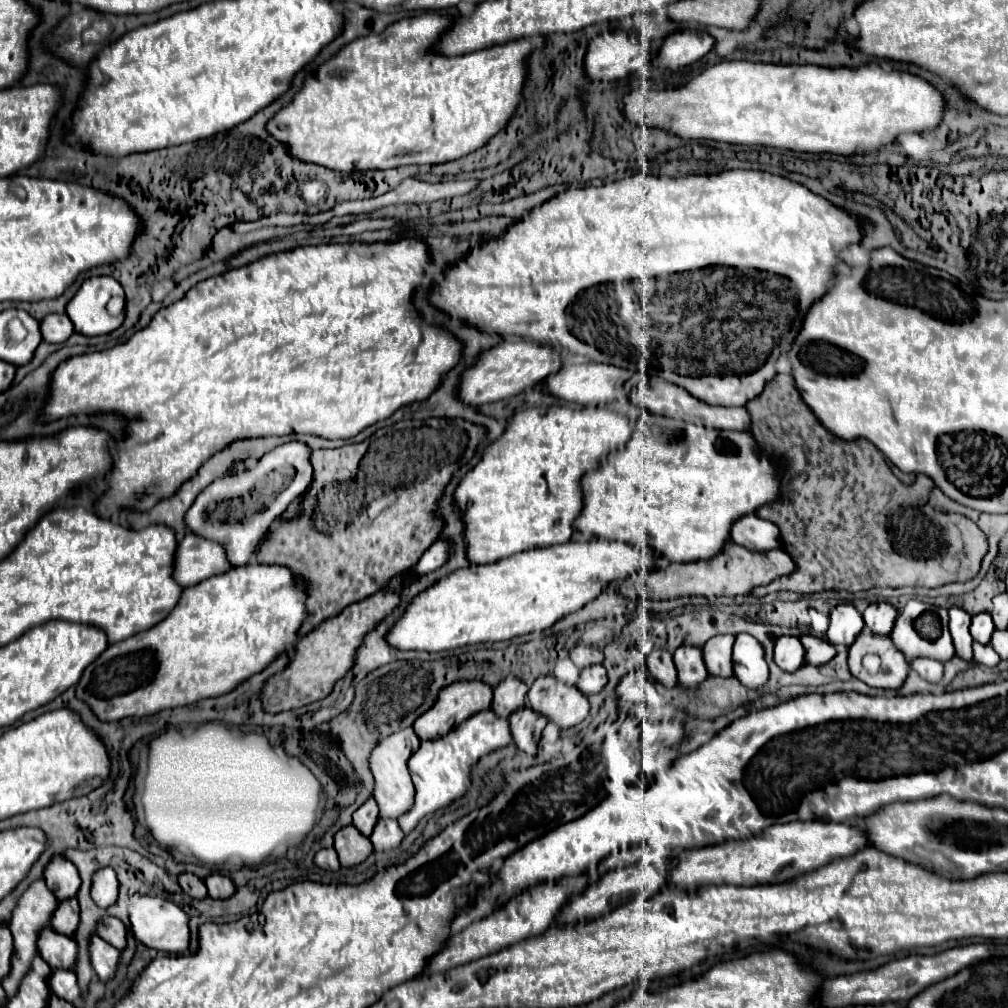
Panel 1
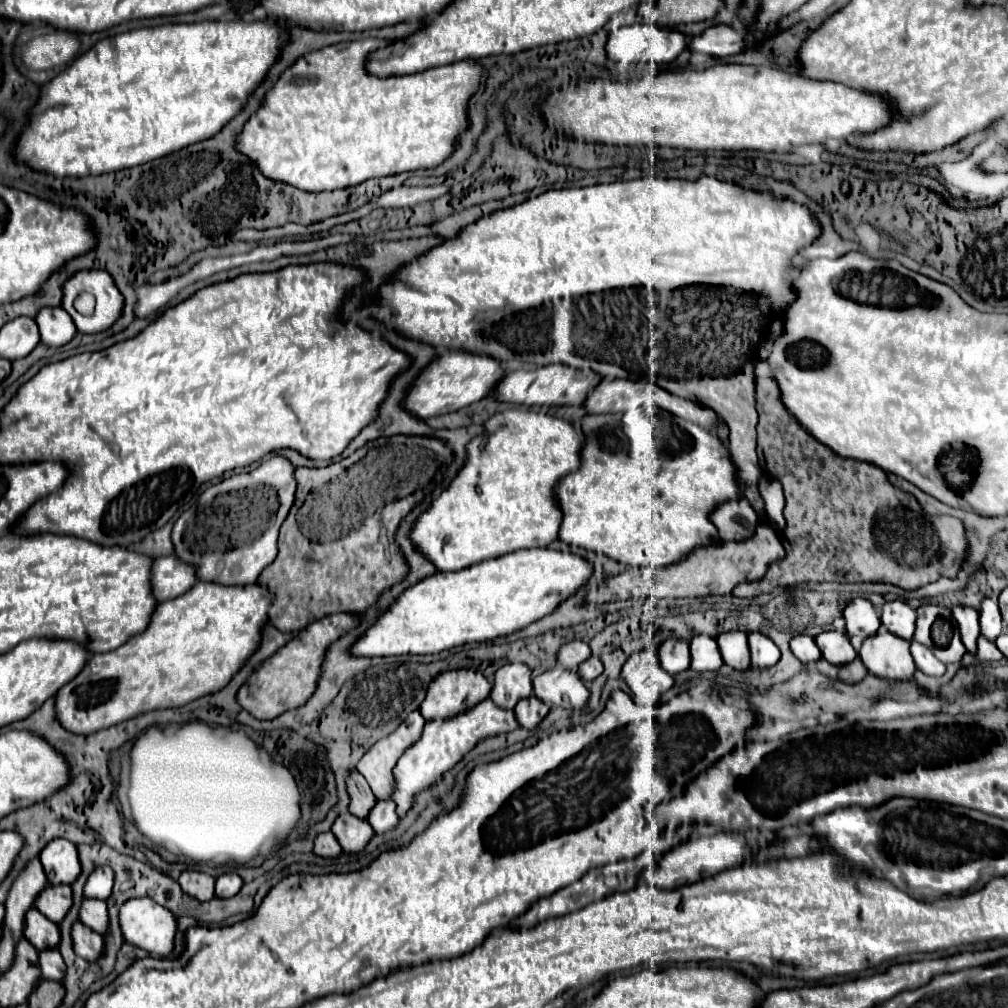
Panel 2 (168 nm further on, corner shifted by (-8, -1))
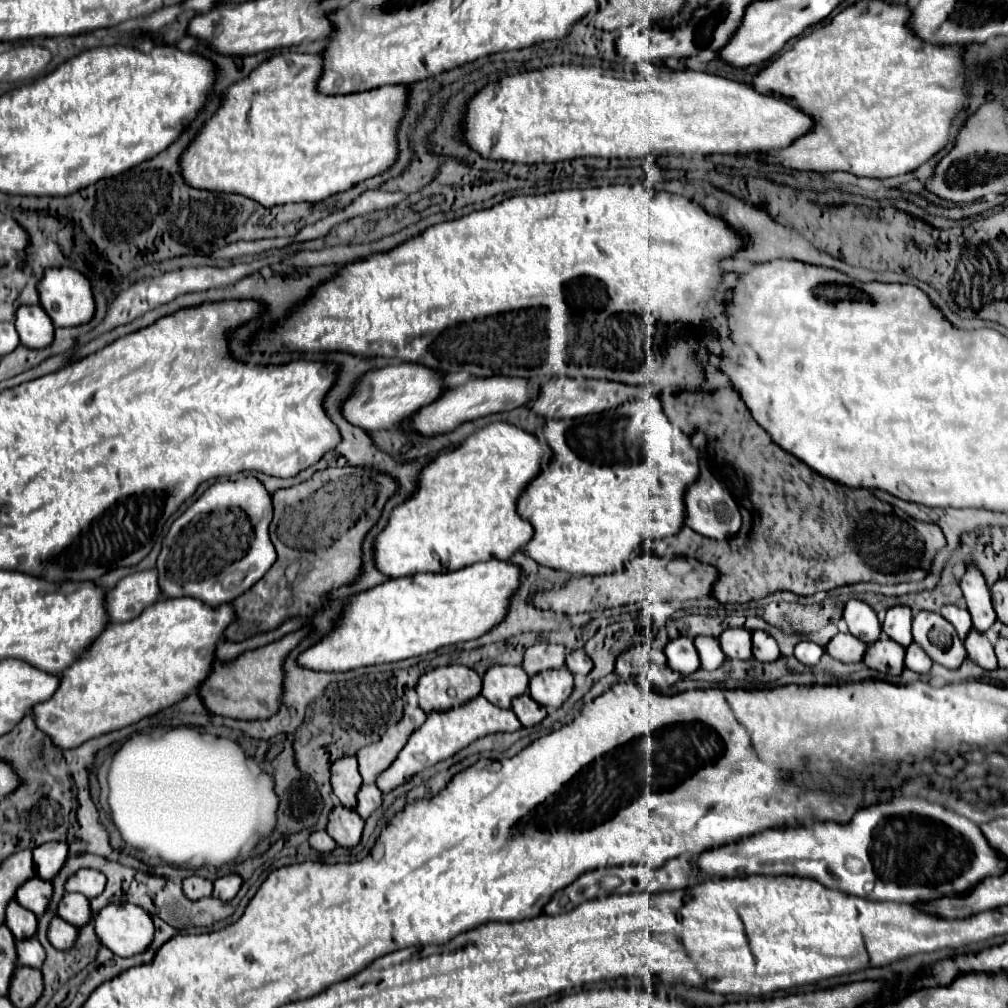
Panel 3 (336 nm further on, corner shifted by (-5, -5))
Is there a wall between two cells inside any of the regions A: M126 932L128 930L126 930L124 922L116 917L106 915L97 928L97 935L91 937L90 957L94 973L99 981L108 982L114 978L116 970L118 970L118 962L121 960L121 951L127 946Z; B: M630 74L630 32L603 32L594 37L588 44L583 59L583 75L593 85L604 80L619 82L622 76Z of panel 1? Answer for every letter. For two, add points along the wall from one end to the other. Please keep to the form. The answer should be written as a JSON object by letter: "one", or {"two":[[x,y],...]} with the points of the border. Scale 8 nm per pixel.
{"A":{"two":[[97,935],[109,943],[120,951]]},"B":"one"}

